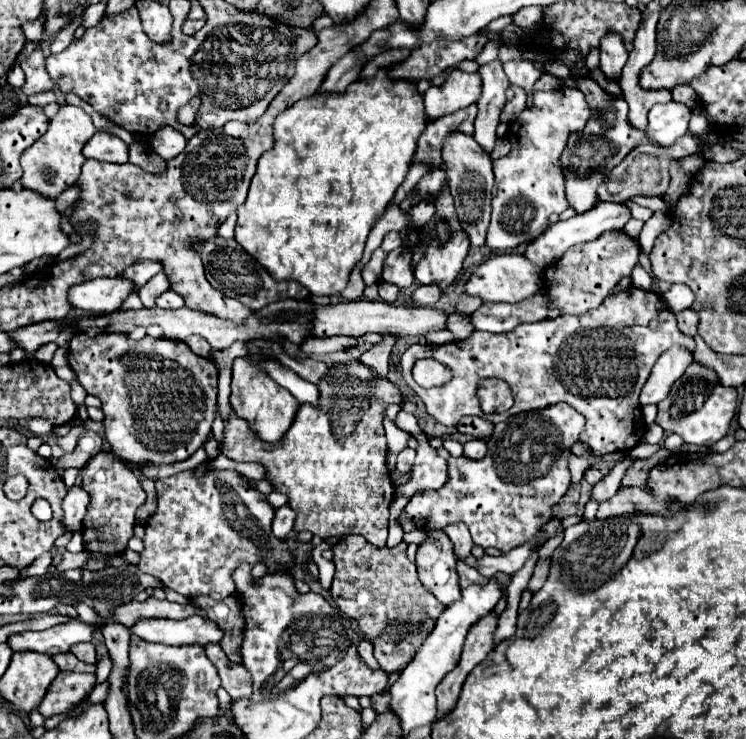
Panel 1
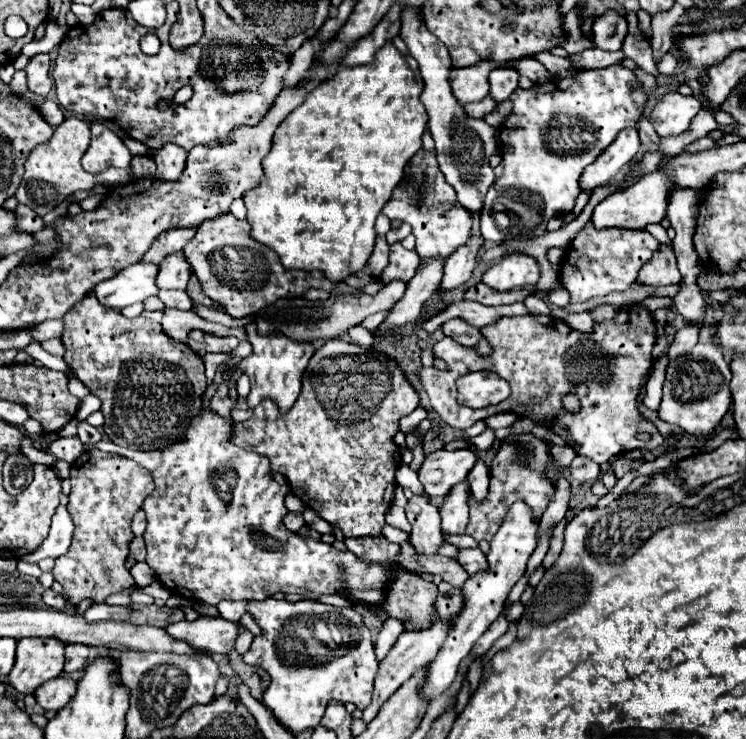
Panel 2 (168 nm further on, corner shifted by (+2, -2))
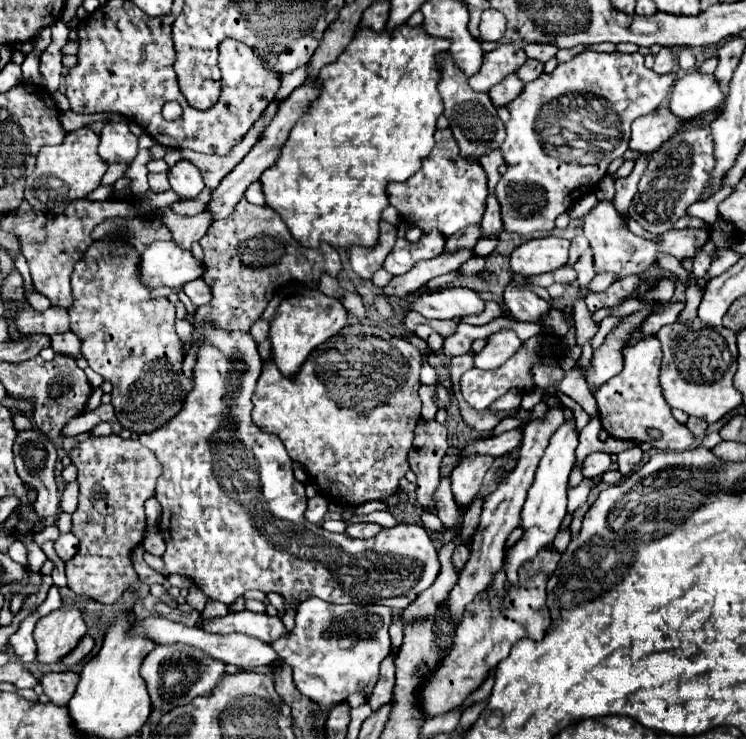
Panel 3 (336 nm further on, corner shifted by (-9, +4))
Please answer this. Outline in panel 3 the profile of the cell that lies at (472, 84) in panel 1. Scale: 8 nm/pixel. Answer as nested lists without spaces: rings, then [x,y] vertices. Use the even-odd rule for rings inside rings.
[[[500,44],[496,50],[484,54],[484,64],[480,72],[470,78],[470,86],[476,92],[488,92],[508,74],[514,74],[524,62],[526,62],[526,54],[520,46]]]

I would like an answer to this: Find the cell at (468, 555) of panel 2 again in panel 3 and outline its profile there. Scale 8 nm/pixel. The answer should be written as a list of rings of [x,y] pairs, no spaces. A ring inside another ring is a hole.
[[[464,544],[456,546],[456,548],[454,548],[454,554],[452,554],[452,564],[454,564],[454,568],[462,570],[462,568],[464,568],[464,564],[468,562],[468,556],[470,556],[468,546],[464,546]]]

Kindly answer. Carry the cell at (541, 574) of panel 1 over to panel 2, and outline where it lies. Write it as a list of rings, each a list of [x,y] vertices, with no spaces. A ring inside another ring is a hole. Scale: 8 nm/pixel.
[[[565,520],[559,522],[559,524],[555,526],[555,530],[553,530],[553,536],[551,536],[551,540],[549,540],[547,556],[543,558],[543,566],[545,566],[545,570],[557,560],[557,556],[559,556],[559,552],[561,552],[561,548],[563,548],[563,530],[565,530]]]

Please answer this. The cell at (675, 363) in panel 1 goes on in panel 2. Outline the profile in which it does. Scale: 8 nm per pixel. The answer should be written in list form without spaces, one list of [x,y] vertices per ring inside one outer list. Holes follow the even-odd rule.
[[[689,324],[689,326],[681,328],[681,330],[675,334],[675,338],[673,338],[671,346],[669,346],[669,352],[667,352],[669,362],[671,362],[671,360],[677,360],[677,356],[681,356],[681,354],[691,352],[693,346],[697,344],[697,336],[699,336],[699,328],[697,328],[697,326],[691,326],[691,324]]]

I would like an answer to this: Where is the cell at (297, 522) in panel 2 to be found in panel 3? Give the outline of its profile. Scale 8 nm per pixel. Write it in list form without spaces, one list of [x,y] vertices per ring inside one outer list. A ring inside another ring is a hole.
[[[314,496],[314,498],[310,498],[310,500],[308,500],[306,518],[308,518],[310,522],[320,524],[320,522],[322,522],[322,518],[324,518],[324,514],[326,514],[326,510],[328,510],[328,500],[326,500],[324,496]]]

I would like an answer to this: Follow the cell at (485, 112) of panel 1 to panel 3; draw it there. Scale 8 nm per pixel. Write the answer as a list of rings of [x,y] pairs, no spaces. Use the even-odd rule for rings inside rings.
[[[528,58],[528,60],[526,60],[526,64],[524,64],[516,74],[518,74],[524,82],[530,82],[530,80],[536,80],[542,72],[544,72],[544,62]]]

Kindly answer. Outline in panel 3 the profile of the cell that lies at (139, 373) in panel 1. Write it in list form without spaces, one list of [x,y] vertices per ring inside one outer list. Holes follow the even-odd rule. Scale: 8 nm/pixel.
[[[106,236],[96,240],[72,272],[74,302],[68,308],[68,318],[70,330],[82,338],[82,356],[88,360],[88,366],[114,386],[112,404],[116,408],[116,420],[124,428],[144,434],[164,426],[180,412],[186,394],[192,390],[192,378],[184,378],[182,374],[184,352],[174,330],[174,304],[162,296],[154,298],[152,292],[140,282],[136,266],[140,266],[140,252],[126,240],[126,236]]]

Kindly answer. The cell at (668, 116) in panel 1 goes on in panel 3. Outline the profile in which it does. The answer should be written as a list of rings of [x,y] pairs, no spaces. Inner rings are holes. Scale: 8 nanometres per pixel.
[[[690,72],[674,82],[670,110],[682,120],[690,120],[694,116],[718,110],[722,100],[724,92],[720,90],[714,74]]]

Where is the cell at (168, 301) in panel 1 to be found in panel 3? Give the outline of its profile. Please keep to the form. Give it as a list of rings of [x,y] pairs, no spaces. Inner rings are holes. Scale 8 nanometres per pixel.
[[[202,278],[184,284],[182,290],[190,296],[190,300],[192,300],[194,306],[204,306],[204,304],[208,304],[212,300],[212,294],[210,294],[212,290],[208,290],[208,284]]]

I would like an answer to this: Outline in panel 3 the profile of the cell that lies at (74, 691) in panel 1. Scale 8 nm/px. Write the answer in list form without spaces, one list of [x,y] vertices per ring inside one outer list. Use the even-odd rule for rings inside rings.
[[[50,672],[40,678],[40,684],[44,688],[44,694],[50,698],[50,702],[58,706],[66,706],[78,686],[78,674],[76,672]]]

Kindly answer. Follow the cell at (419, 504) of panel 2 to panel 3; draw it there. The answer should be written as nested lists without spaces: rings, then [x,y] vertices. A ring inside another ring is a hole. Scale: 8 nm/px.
[[[418,418],[408,460],[410,460],[412,472],[416,474],[416,484],[418,484],[416,494],[424,510],[432,510],[434,506],[432,494],[440,482],[438,470],[446,450],[448,450],[446,426],[438,424],[436,420]]]

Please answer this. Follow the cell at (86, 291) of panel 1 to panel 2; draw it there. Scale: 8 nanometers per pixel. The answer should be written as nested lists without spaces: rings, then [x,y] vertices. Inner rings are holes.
[[[131,264],[123,268],[115,278],[105,280],[93,288],[97,300],[107,308],[125,308],[135,302],[143,302],[149,296],[157,294],[155,286],[157,266],[155,264]]]

